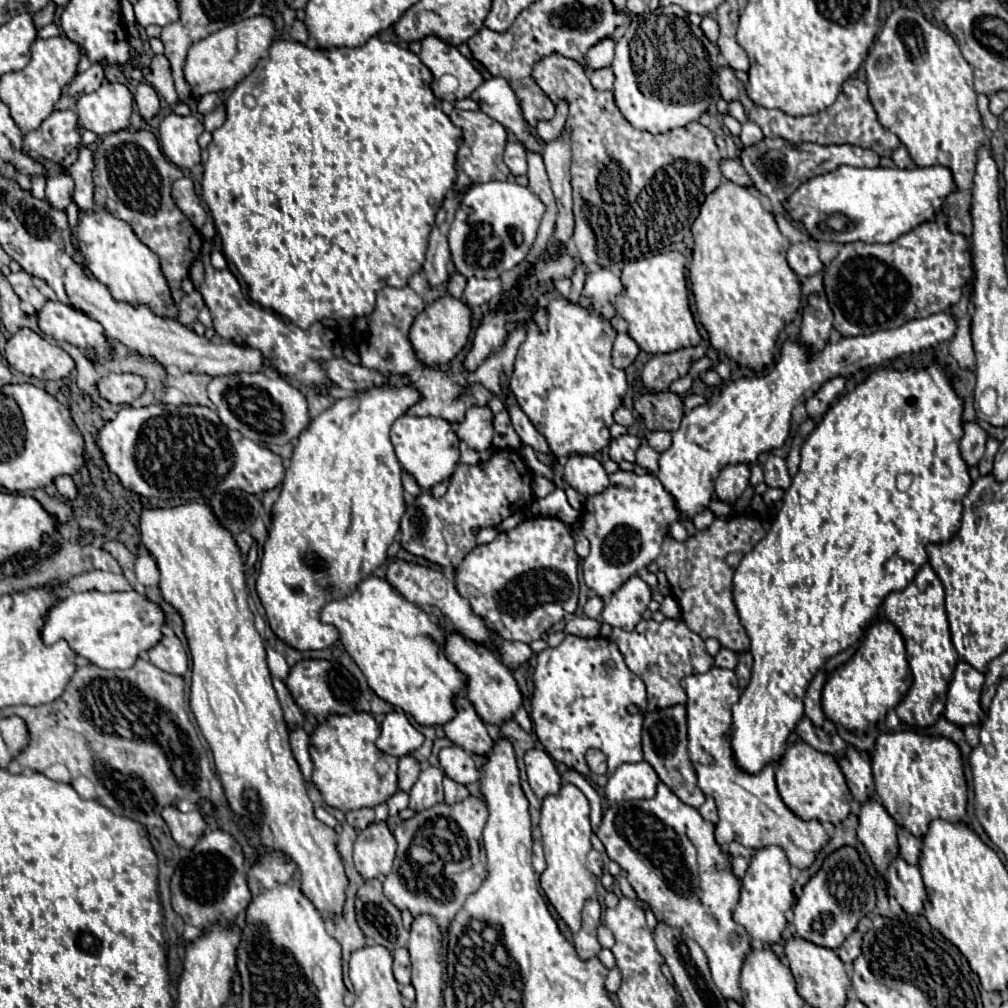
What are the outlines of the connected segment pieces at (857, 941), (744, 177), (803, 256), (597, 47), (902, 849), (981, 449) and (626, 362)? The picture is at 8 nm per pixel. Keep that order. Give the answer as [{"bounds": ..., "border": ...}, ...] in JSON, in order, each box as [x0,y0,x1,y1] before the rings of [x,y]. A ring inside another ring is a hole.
[{"bounds":[837,931,863,963],"border":[[[853,931],[851,937],[837,949],[837,955],[843,963],[853,963],[859,955],[861,955],[861,943],[863,943],[863,937],[859,931]]]},{"bounds":[721,159,753,187],"border":[[[725,159],[725,161],[721,161],[721,171],[723,171],[723,175],[725,175],[729,181],[733,181],[733,183],[737,183],[737,185],[741,185],[741,187],[753,187],[753,181],[751,181],[751,177],[747,175],[747,171],[743,169],[743,165],[741,165],[739,159],[735,159],[735,161]]]},{"bounds":[787,243,823,277],"border":[[[807,243],[791,245],[791,249],[787,251],[787,263],[801,277],[823,271],[823,263],[819,261],[819,251]]]},{"bounds":[585,37,615,71],"border":[[[607,37],[607,39],[601,39],[599,43],[595,43],[585,55],[587,69],[597,71],[601,67],[609,67],[611,61],[613,61],[613,51],[615,51],[613,37]]]},{"bounds":[899,829,921,865],"border":[[[899,829],[899,855],[909,865],[919,865],[921,841],[917,837],[913,837],[909,831],[903,831],[903,829]]]},{"bounds":[959,423,987,467],"border":[[[965,423],[963,425],[963,439],[959,445],[961,457],[967,463],[967,467],[973,467],[979,463],[979,459],[985,453],[985,443],[987,443],[987,433],[977,425],[977,423]]]},{"bounds":[613,333,637,369],"border":[[[617,333],[617,339],[613,341],[613,365],[619,369],[627,369],[637,357],[637,353],[637,343],[627,333]]]}]

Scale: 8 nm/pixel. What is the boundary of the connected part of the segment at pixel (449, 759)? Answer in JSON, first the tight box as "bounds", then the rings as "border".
{"bounds":[439,745,481,785],"border":[[[455,745],[439,751],[439,765],[447,777],[451,777],[453,781],[463,783],[463,785],[475,783],[481,777],[481,771],[477,769],[471,755]]]}

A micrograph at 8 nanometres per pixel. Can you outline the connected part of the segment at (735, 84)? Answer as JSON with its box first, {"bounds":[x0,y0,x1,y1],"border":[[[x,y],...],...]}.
{"bounds":[719,69,739,101],"border":[[[721,69],[719,71],[719,93],[725,101],[735,101],[739,99],[739,81],[731,69]]]}

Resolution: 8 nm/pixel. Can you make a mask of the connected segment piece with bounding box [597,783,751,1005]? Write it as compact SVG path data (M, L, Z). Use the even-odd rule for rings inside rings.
M659 783L657 795L653 799L611 805L603 815L597 837L605 845L609 859L619 863L619 867L629 873L627 879L637 891L637 897L655 907L657 919L665 919L667 923L675 923L675 927L683 927L683 931L687 931L687 935L703 947L717 989L725 999L733 999L741 1005L741 967L751 953L749 933L733 921L733 909L739 901L741 883L731 873L729 855L723 855L719 851L719 865L723 867L723 887L719 887L719 893L701 891L697 851L685 833L685 817L701 815L697 809L683 805L669 787L663 787L663 783Z

